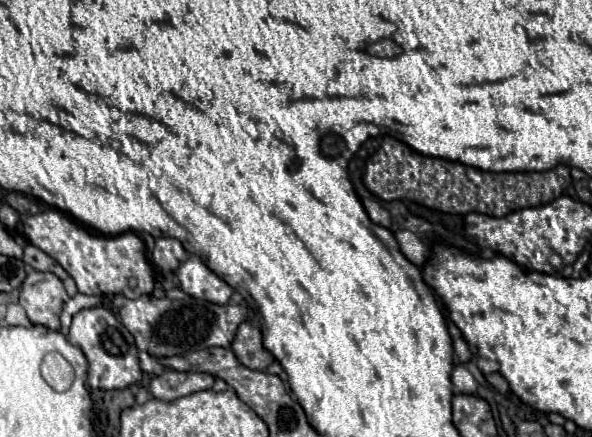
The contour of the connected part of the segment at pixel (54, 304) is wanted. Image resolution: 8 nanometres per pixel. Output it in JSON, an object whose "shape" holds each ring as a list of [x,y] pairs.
{"shape":[[[32,271],[28,273],[22,291],[20,305],[34,325],[44,325],[52,331],[60,331],[60,313],[68,293],[56,275]]]}

